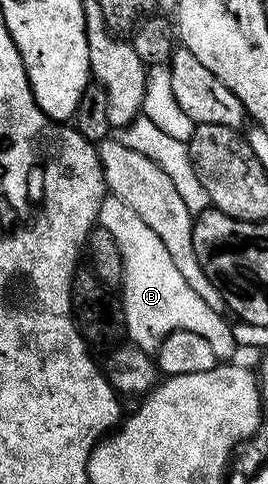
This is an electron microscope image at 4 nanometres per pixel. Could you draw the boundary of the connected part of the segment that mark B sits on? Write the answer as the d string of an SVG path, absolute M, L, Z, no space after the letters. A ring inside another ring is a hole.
M108 196L100 206L98 222L115 236L118 240L118 252L122 252L122 309L126 334L131 345L152 352L168 334L174 333L175 330L185 330L198 333L217 352L237 349L229 320L224 319L223 313L210 308L205 300L186 284L185 277L175 268L162 240L141 217L133 214L132 209L122 200Z

